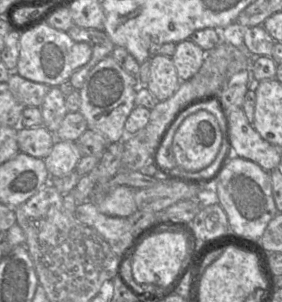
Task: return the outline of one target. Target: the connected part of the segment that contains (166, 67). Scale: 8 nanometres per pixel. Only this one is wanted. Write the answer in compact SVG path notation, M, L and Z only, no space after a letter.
M156 55L150 59L150 73L146 87L158 101L170 98L179 84L180 78L172 57Z

